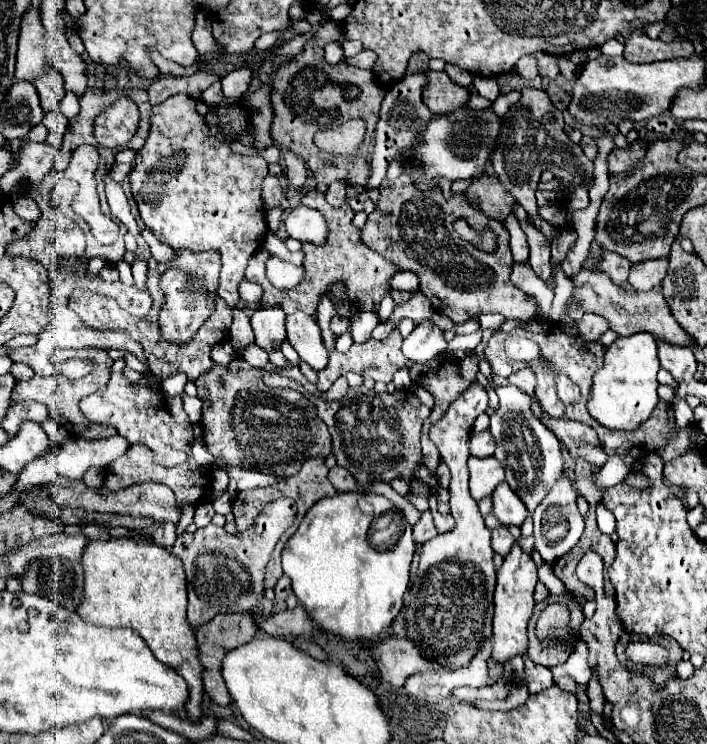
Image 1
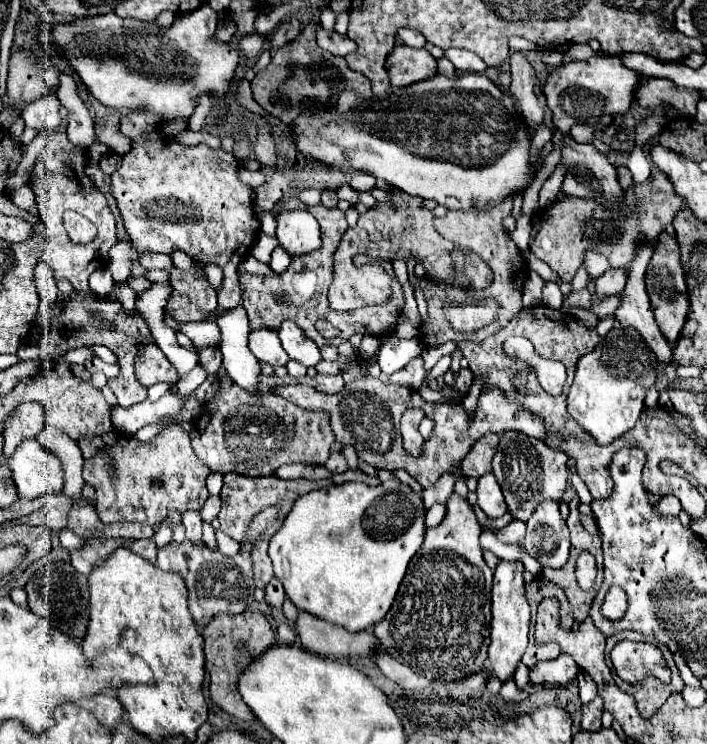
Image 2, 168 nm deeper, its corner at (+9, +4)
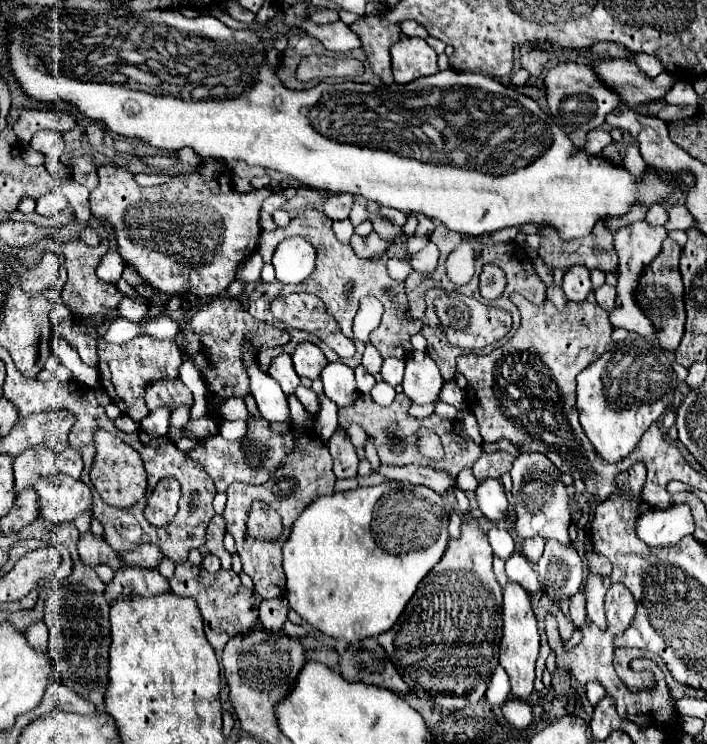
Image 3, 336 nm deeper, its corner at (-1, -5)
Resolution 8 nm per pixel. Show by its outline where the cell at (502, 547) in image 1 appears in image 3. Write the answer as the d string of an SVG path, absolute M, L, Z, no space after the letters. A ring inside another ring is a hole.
M532 537L532 539L524 539L522 543L522 553L530 563L536 563L540 559L544 551L544 539L542 537Z

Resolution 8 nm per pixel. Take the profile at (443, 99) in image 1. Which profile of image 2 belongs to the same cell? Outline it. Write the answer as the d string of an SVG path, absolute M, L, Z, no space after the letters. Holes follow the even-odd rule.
M406 44L394 46L386 58L386 70L392 86L408 86L438 72L436 60L426 48L410 48Z

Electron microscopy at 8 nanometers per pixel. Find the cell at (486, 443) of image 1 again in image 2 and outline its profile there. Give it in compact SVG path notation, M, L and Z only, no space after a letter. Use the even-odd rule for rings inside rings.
M490 434L486 438L480 438L474 448L468 452L468 456L462 460L462 474L480 478L482 474L492 470L492 458L500 442L498 434Z

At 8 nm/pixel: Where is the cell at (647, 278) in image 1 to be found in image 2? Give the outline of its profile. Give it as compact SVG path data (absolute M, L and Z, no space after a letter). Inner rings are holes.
M622 268L622 270L606 270L594 282L596 282L594 294L596 294L598 300L604 300L604 298L614 296L614 294L620 294L622 286L626 284L626 268Z

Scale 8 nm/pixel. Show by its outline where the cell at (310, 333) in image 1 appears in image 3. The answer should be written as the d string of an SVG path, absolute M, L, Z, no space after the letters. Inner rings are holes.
M300 343L296 347L296 351L292 353L292 361L294 361L296 373L300 377L308 377L308 379L318 379L322 369L328 365L320 347L312 345L312 343Z

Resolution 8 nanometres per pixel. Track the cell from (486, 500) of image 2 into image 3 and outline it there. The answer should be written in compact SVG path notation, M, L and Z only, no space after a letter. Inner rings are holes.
M486 479L476 489L476 501L480 511L494 523L504 521L508 513L508 499L506 489L500 479Z

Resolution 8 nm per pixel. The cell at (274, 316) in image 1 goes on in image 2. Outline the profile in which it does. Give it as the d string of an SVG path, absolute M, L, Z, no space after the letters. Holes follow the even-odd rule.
M262 328L250 332L250 350L260 362L266 362L270 366L286 366L286 362L290 360L288 354L282 350L278 334L274 330Z

